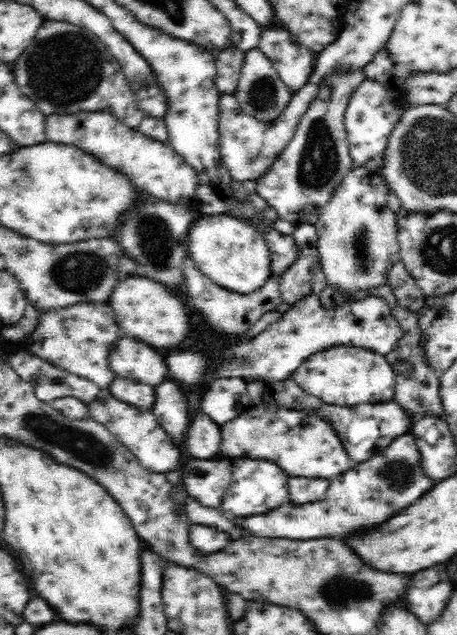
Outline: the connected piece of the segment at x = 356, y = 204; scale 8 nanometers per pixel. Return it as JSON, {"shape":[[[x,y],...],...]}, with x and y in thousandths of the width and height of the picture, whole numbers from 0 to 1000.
{"shape":[[[772,266],[753,276],[748,287],[726,304],[724,313],[705,326],[689,357],[698,372],[694,392],[698,394],[702,424],[718,449],[757,458],[757,463],[770,463],[796,454],[849,447],[847,438],[856,419],[877,409],[869,353],[864,351],[867,339],[847,324],[851,302],[853,299],[829,269]]]}

